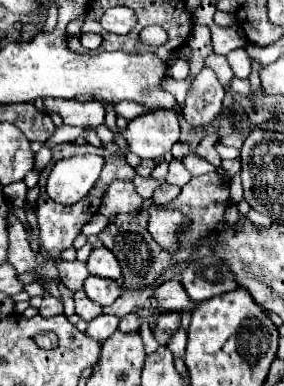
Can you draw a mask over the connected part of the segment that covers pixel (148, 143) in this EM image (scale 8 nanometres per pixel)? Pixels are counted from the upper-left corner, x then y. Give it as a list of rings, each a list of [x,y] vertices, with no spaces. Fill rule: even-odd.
[[[147,112],[141,114],[121,130],[121,136],[129,142],[129,148],[139,158],[161,158],[179,142],[179,112]]]

